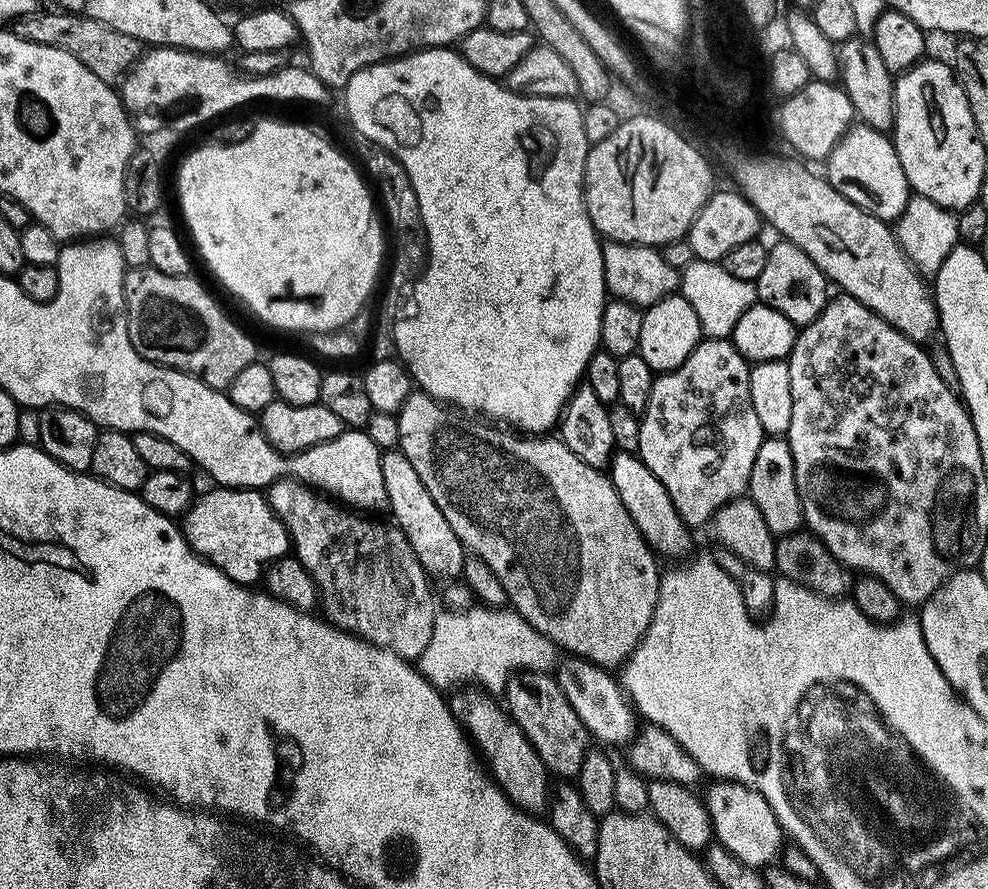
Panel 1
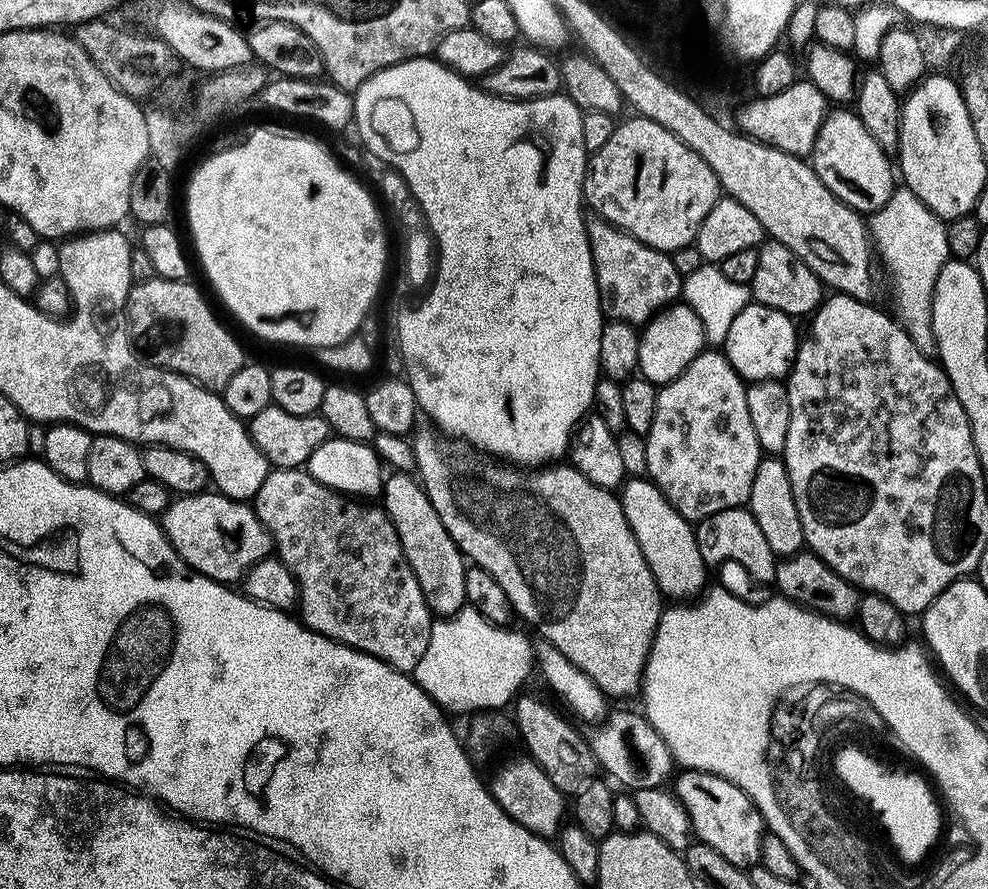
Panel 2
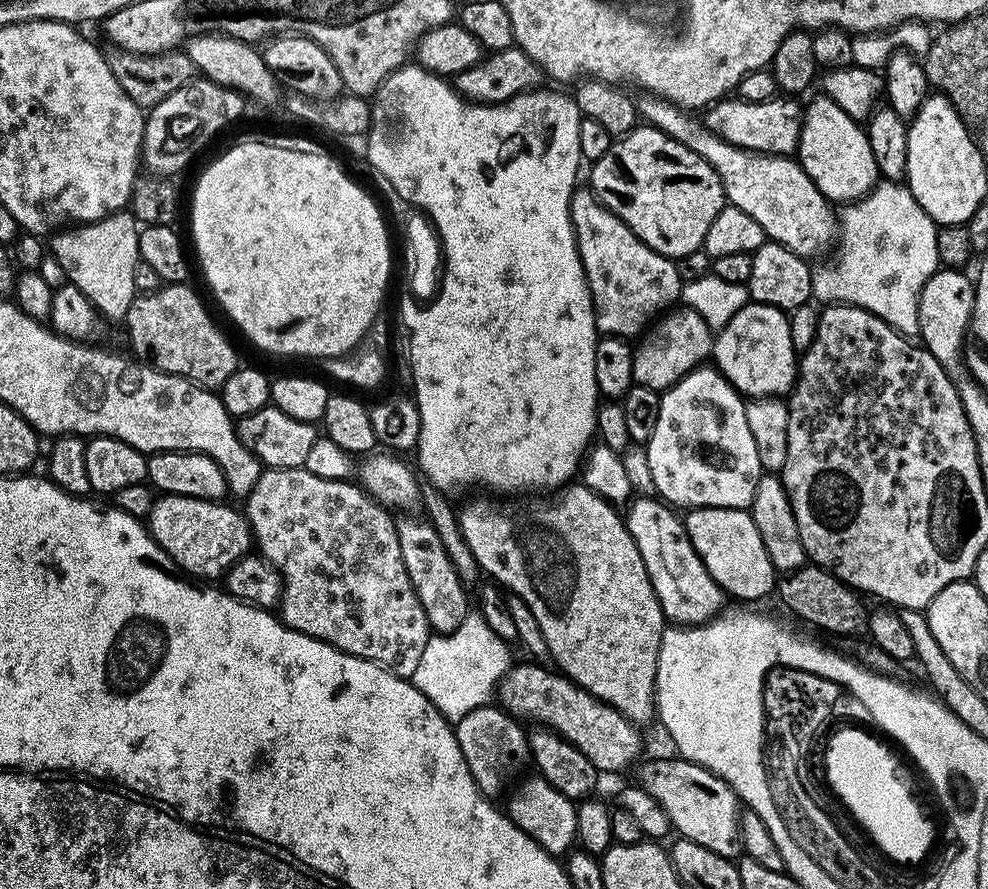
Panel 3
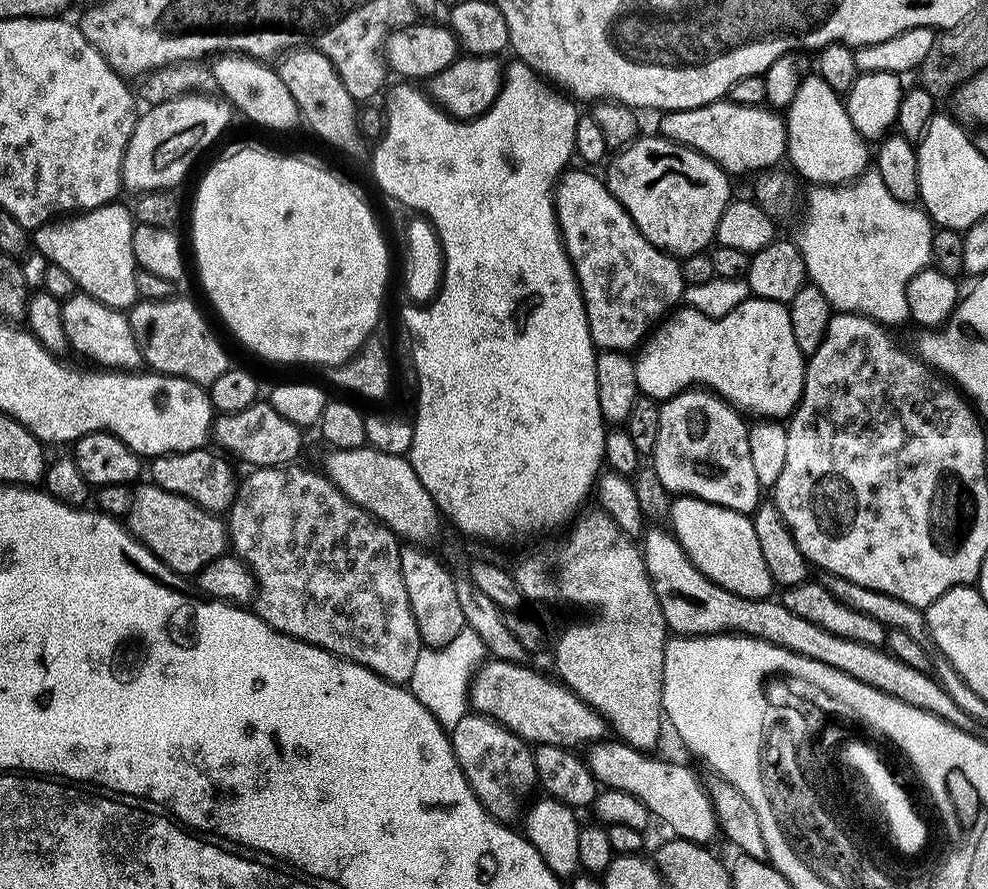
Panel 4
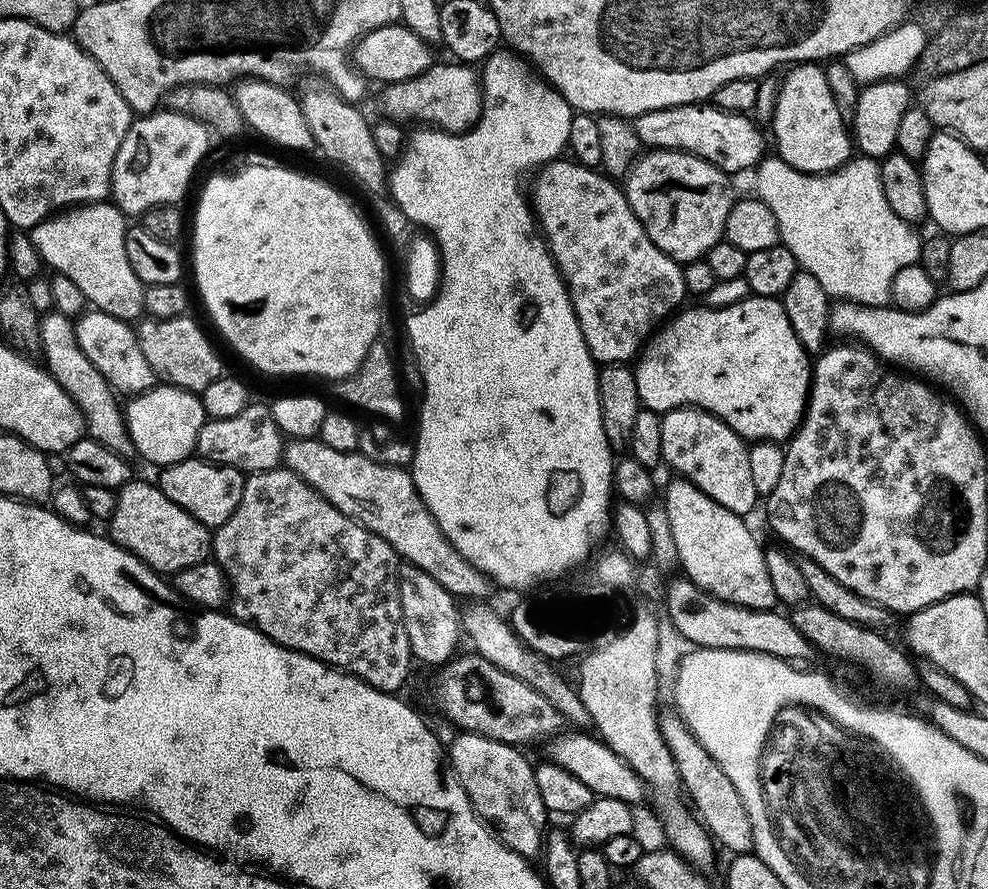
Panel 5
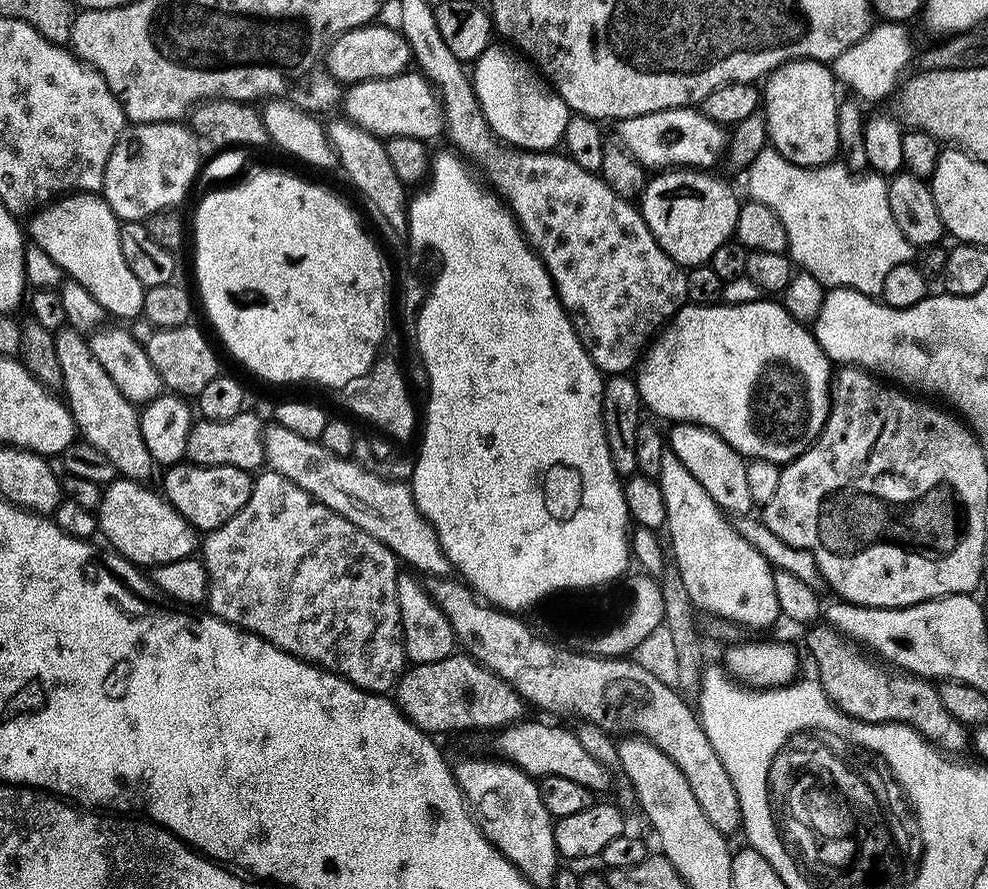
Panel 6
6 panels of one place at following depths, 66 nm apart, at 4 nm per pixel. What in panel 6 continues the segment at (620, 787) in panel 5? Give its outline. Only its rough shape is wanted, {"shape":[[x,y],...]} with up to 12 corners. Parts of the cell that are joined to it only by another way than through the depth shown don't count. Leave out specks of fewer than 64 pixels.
{"shape":[[521,719],[497,731],[501,757],[533,778],[593,794],[613,773],[571,727]]}

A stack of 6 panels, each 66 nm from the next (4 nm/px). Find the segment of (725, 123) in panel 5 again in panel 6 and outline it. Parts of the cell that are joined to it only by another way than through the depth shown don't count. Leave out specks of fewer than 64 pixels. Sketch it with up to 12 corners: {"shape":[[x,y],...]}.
{"shape":[[699,107],[615,125],[646,170],[715,169],[729,133]]}

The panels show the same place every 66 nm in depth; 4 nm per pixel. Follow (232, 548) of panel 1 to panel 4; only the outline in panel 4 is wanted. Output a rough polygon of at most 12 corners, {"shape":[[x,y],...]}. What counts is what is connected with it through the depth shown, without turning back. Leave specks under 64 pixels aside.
{"shape":[[157,484],[126,527],[181,578],[225,555],[228,529]]}

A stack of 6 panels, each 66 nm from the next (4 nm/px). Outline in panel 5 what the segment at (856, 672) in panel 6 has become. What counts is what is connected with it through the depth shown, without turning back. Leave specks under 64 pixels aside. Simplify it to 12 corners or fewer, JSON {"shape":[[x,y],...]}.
{"shape":[[815,602],[790,612],[818,651],[861,664],[896,688],[918,680],[913,657],[883,631]]}

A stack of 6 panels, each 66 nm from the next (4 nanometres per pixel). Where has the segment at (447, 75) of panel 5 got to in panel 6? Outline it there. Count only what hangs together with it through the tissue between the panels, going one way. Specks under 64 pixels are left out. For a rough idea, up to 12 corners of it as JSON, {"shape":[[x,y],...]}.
{"shape":[[419,70],[347,85],[343,115],[432,142],[444,107]]}

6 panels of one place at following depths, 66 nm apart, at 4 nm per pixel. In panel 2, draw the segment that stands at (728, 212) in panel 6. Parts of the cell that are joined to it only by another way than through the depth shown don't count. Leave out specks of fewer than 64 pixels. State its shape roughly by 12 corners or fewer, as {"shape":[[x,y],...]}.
{"shape":[[644,116],[591,153],[584,198],[650,248],[695,241],[722,189]]}

